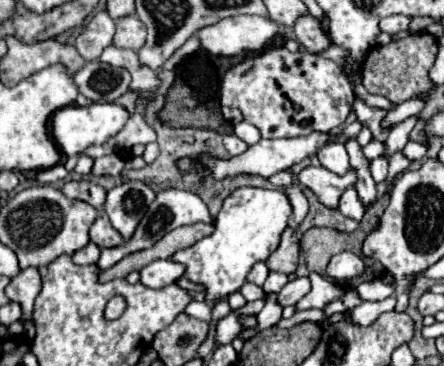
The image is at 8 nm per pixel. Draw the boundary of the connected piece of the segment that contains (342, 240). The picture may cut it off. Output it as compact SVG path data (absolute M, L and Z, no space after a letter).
M388 198L376 200L374 206L370 206L366 210L364 218L360 220L360 226L354 232L338 232L332 228L310 228L308 232L304 232L304 236L300 240L300 248L302 248L302 254L306 258L308 270L314 270L314 272L322 274L326 280L336 282L334 278L330 278L326 274L326 266L328 266L330 258L338 252L344 252L344 250L362 256L360 244L362 244L364 236L372 228L376 228L376 224L380 222L380 216L386 208L386 200Z

